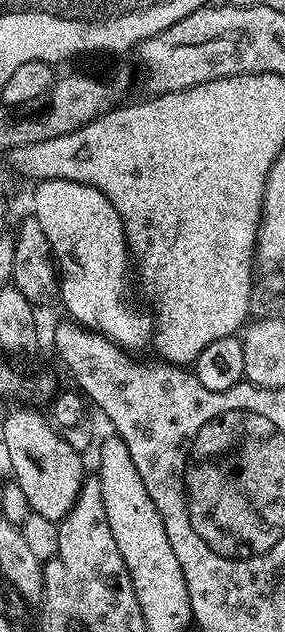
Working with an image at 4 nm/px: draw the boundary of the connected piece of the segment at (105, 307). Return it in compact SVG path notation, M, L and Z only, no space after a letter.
M42 179L36 184L37 187L33 191L33 211L32 218L39 221L40 227L43 228L43 233L47 236L47 241L53 250L53 257L57 264L59 272L59 303L65 306L65 311L70 320L75 323L80 323L81 326L89 328L90 331L96 331L98 335L105 335L112 343L124 349L126 352L134 353L133 351L141 351L146 346L150 346L153 337L152 316L144 315L141 311L136 311L133 308L133 303L129 300L129 263L131 267L131 252L129 243L125 240L125 223L119 217L119 213L115 213L115 205L111 205L111 201L107 201L107 197L99 190L91 185L83 185L75 181L67 181L66 179Z

